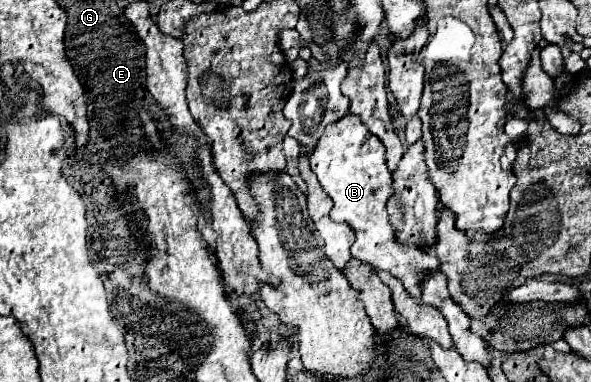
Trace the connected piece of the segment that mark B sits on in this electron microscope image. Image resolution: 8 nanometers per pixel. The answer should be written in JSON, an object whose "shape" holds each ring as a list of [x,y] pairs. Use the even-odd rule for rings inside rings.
{"shape":[[[345,115],[339,123],[331,123],[319,139],[319,147],[309,157],[311,169],[317,175],[323,191],[333,199],[331,219],[347,223],[355,231],[355,243],[351,255],[361,263],[367,263],[379,271],[387,271],[403,281],[409,295],[421,301],[421,283],[427,275],[439,269],[439,259],[435,251],[419,251],[419,247],[403,247],[395,235],[391,235],[391,225],[387,219],[385,203],[393,195],[391,191],[391,173],[385,165],[383,143],[375,139],[363,127],[357,115]]]}

